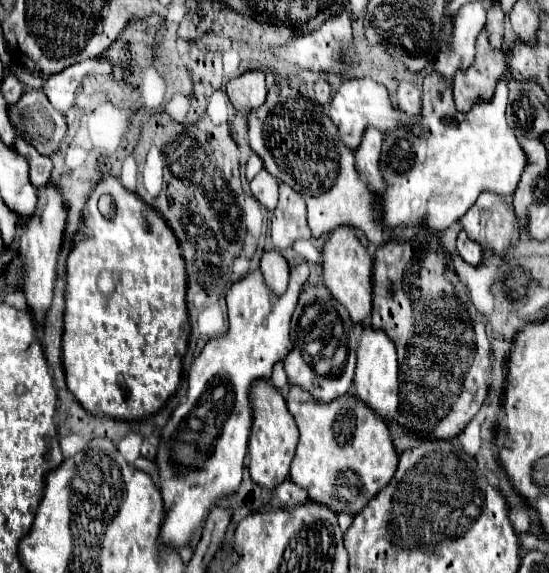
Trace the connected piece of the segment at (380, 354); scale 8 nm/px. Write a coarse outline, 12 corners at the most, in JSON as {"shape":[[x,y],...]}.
{"shape":[[365,327],[353,381],[377,415],[399,405],[395,345]]}

